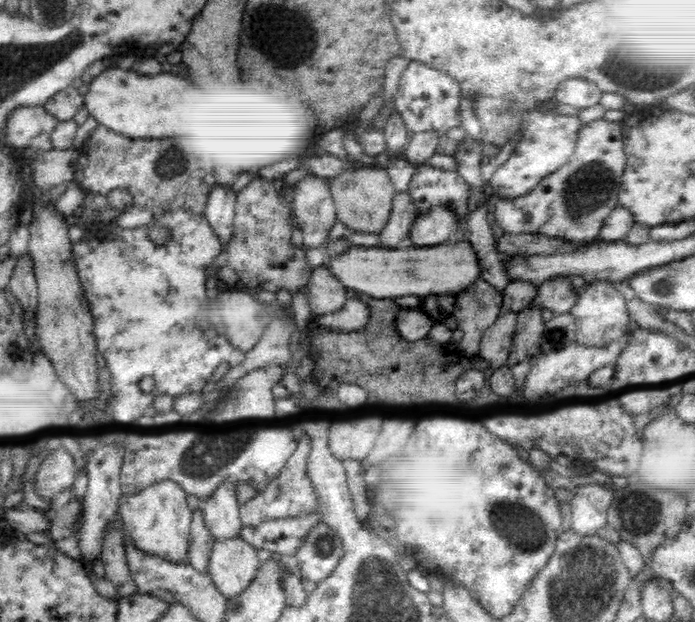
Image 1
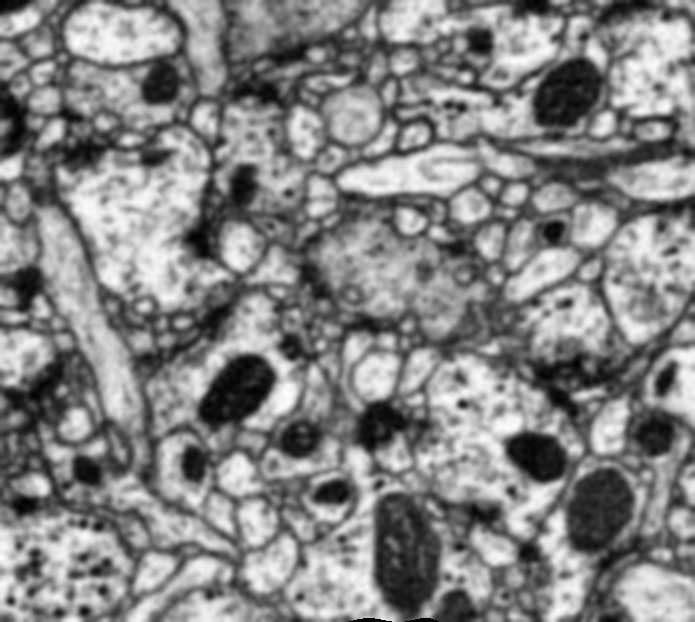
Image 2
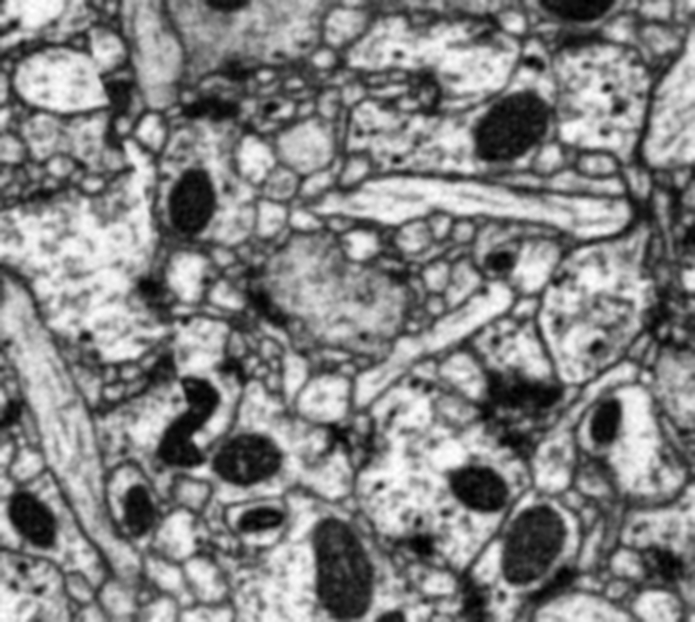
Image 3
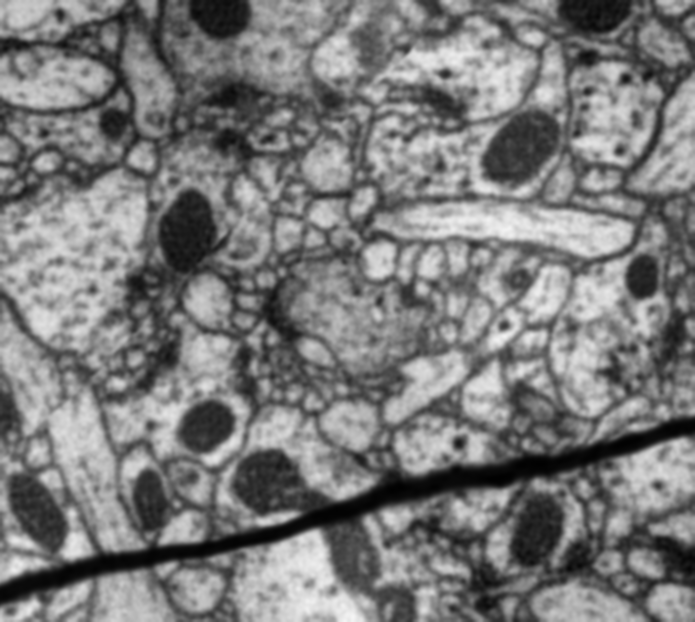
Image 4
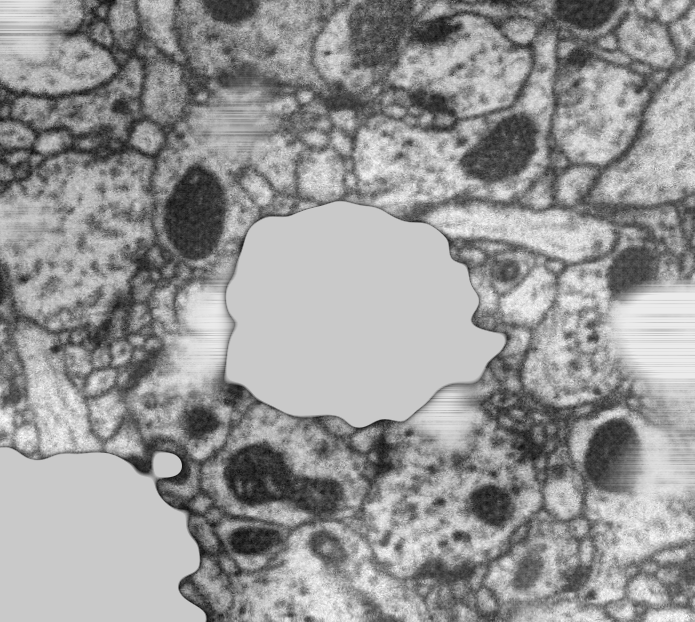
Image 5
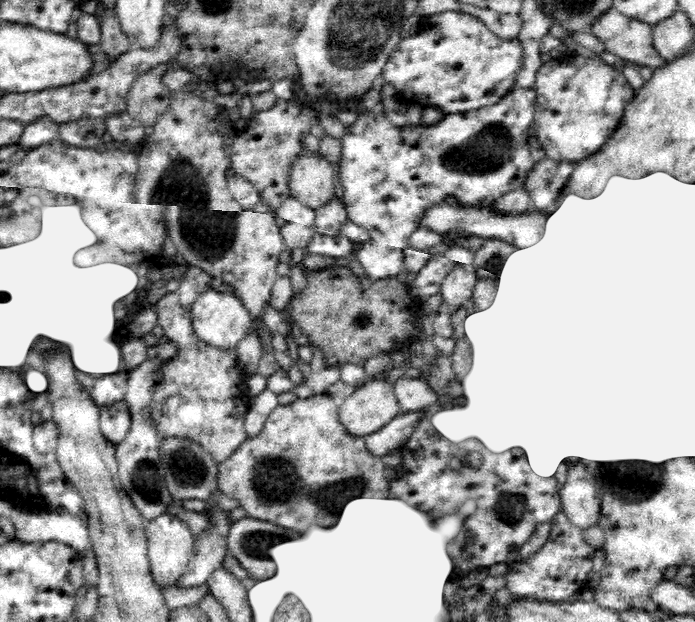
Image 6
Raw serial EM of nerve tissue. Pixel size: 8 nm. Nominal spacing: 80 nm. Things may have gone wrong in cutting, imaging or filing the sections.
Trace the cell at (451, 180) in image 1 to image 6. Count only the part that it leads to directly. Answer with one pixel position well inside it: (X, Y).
(391, 176)

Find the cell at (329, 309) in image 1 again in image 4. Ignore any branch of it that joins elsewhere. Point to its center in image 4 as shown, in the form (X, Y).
(289, 233)

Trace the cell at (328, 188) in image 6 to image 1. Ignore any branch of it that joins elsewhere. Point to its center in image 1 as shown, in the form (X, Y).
(364, 200)

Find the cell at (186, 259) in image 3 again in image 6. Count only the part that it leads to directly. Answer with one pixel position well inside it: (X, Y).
(220, 320)

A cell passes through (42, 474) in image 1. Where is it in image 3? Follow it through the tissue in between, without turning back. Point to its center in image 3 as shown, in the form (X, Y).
(29, 463)

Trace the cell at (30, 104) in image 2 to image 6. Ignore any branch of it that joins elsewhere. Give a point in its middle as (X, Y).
(1, 133)

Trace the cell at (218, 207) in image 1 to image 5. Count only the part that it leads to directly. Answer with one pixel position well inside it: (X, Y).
(146, 137)

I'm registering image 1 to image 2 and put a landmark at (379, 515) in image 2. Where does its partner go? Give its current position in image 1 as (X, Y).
(358, 576)

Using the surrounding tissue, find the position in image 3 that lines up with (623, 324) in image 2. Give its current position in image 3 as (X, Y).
(565, 356)

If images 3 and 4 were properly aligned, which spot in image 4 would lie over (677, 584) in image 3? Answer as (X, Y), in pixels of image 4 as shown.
(688, 577)

